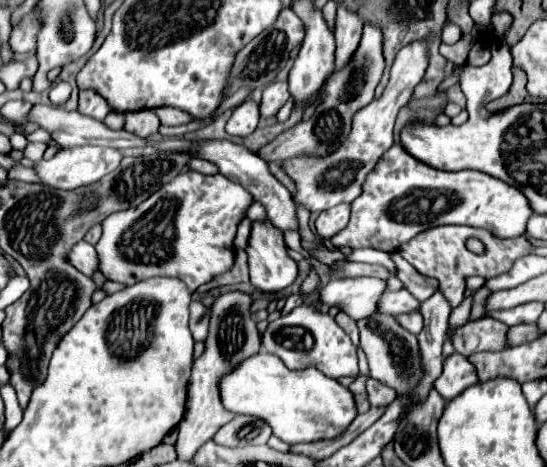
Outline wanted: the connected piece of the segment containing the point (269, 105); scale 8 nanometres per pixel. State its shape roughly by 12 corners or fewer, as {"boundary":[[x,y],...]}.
{"boundary":[[287,82],[263,90],[261,116],[275,116],[287,102]]}

